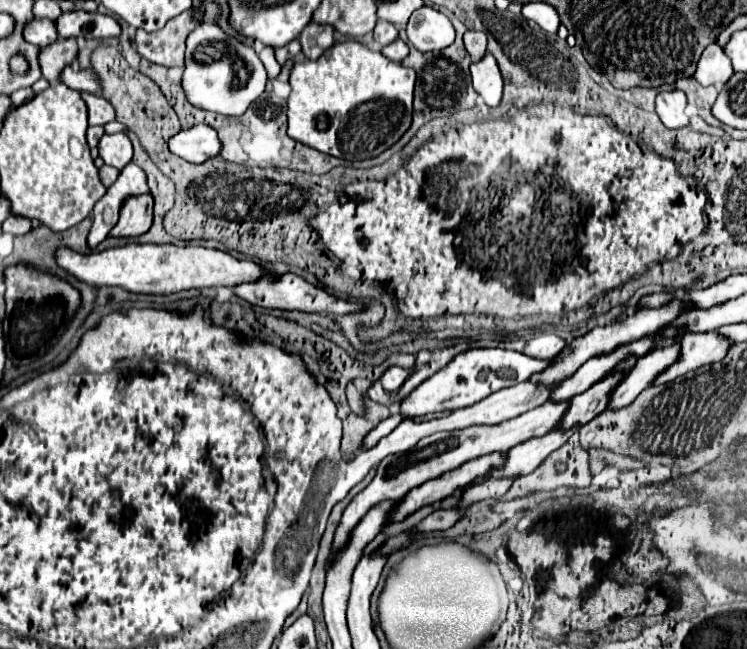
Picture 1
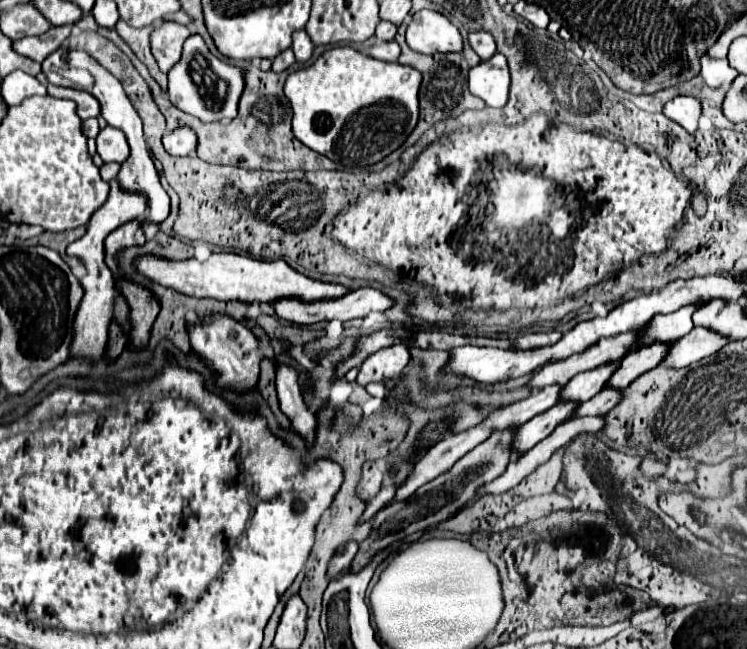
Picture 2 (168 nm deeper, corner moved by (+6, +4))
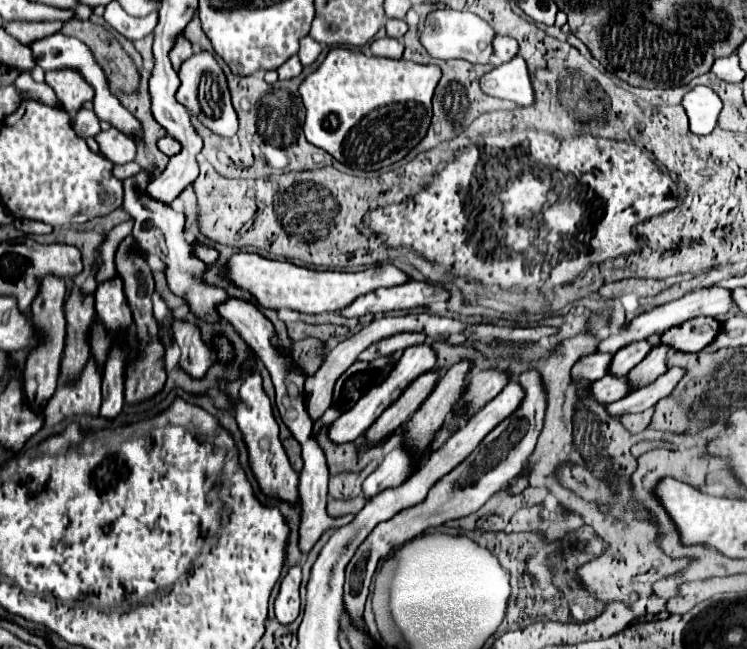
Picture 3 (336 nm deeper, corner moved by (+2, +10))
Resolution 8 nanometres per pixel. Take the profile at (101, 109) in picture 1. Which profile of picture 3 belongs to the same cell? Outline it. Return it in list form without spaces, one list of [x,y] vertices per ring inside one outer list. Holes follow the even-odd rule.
[[[62,70],[62,72],[46,72],[46,84],[56,92],[56,96],[62,100],[66,112],[76,112],[82,108],[86,100],[94,98],[94,88],[78,76],[78,72]]]

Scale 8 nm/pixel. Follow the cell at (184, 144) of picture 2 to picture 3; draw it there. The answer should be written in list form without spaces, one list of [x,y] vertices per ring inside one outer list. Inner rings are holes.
[[[170,136],[160,138],[160,140],[158,140],[158,148],[160,148],[160,152],[164,152],[166,156],[174,156],[174,154],[178,154],[178,152],[180,152],[178,142],[176,142],[174,138],[170,138]]]

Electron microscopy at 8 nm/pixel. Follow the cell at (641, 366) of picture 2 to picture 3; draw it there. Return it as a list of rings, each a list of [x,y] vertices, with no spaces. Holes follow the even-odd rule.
[[[698,316],[694,320],[688,320],[682,326],[674,326],[666,330],[660,338],[662,344],[670,344],[674,350],[682,352],[700,352],[722,332],[722,322],[708,316]]]

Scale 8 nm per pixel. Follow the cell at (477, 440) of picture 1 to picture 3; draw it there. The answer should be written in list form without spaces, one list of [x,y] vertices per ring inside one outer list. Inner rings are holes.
[[[638,340],[634,344],[628,344],[628,346],[620,348],[612,358],[610,374],[626,376],[626,372],[630,372],[630,368],[640,364],[648,356],[650,348],[654,348],[654,344],[650,340]]]

